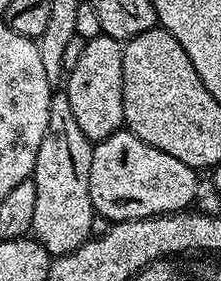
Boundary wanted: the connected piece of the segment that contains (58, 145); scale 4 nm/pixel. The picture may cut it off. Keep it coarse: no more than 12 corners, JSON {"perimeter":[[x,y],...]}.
{"perimeter":[[54,91],[31,177],[50,257],[94,235],[93,144]]}

